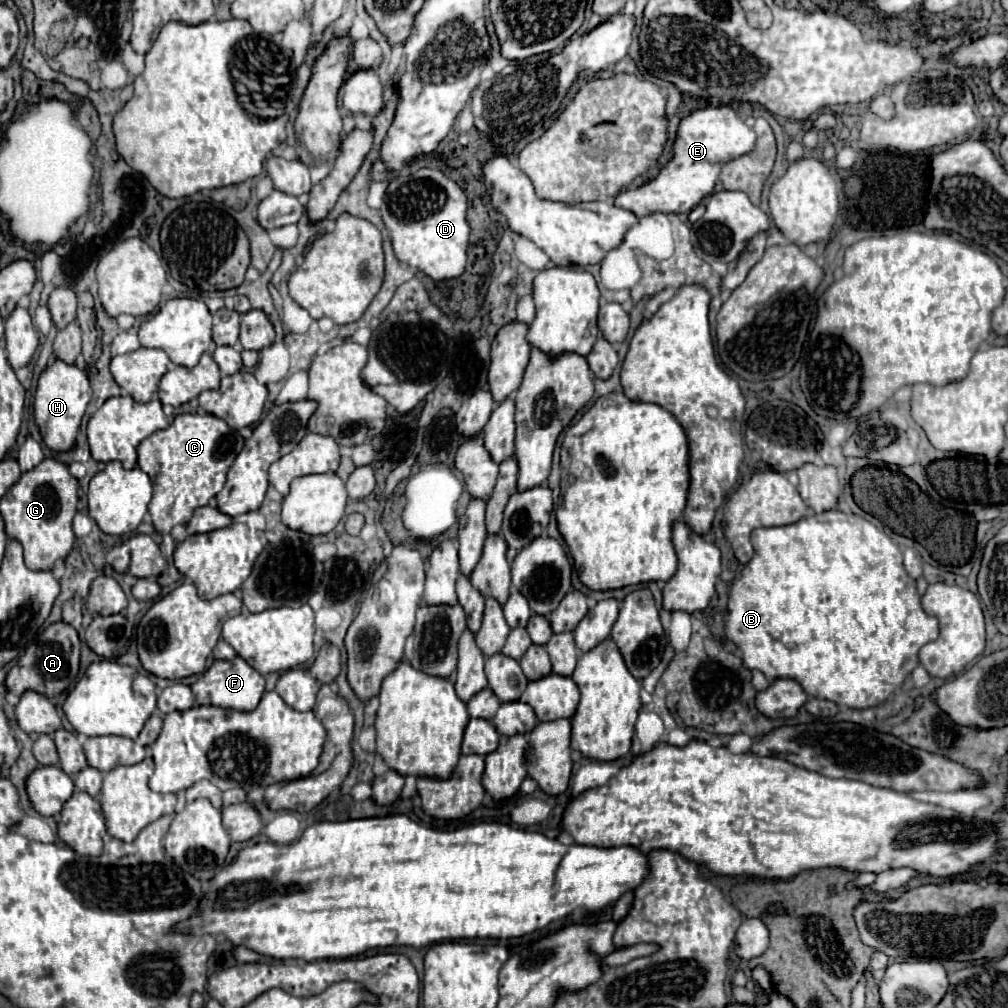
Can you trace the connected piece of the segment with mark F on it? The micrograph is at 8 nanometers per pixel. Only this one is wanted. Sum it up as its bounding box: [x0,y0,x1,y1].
[191,656,265,712]

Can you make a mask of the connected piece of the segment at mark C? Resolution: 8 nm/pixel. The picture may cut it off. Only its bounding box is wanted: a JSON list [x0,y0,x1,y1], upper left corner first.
[137,414,241,534]

